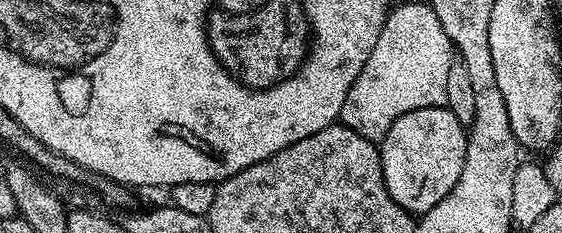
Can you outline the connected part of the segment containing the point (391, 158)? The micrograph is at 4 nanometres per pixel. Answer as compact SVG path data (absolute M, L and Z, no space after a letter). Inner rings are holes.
M445 106L419 108L399 116L379 144L383 180L395 204L414 216L435 208L455 188L455 180L463 172L466 137L466 126Z

